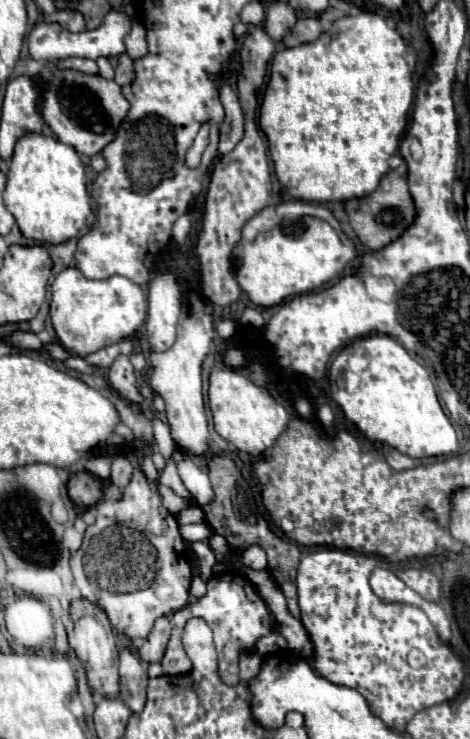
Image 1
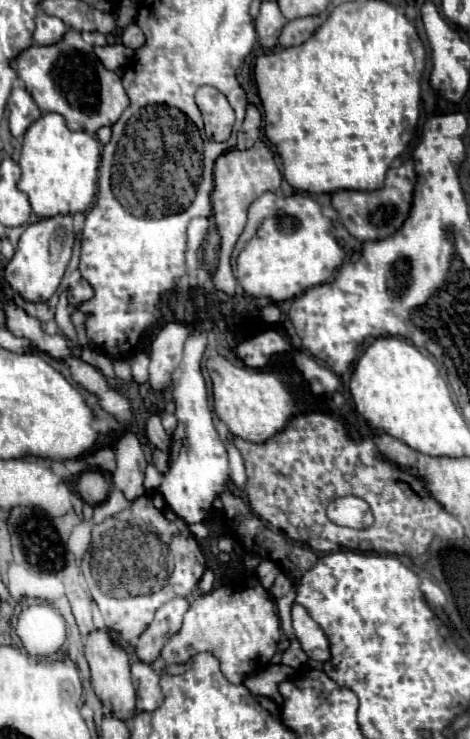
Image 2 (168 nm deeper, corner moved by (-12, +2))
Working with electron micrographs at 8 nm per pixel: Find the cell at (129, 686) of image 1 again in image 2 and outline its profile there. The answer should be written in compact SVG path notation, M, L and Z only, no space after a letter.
M134 662L132 664L132 678L138 694L138 712L142 710L156 710L162 702L162 692L160 692L160 676L152 670L152 666L144 662Z

